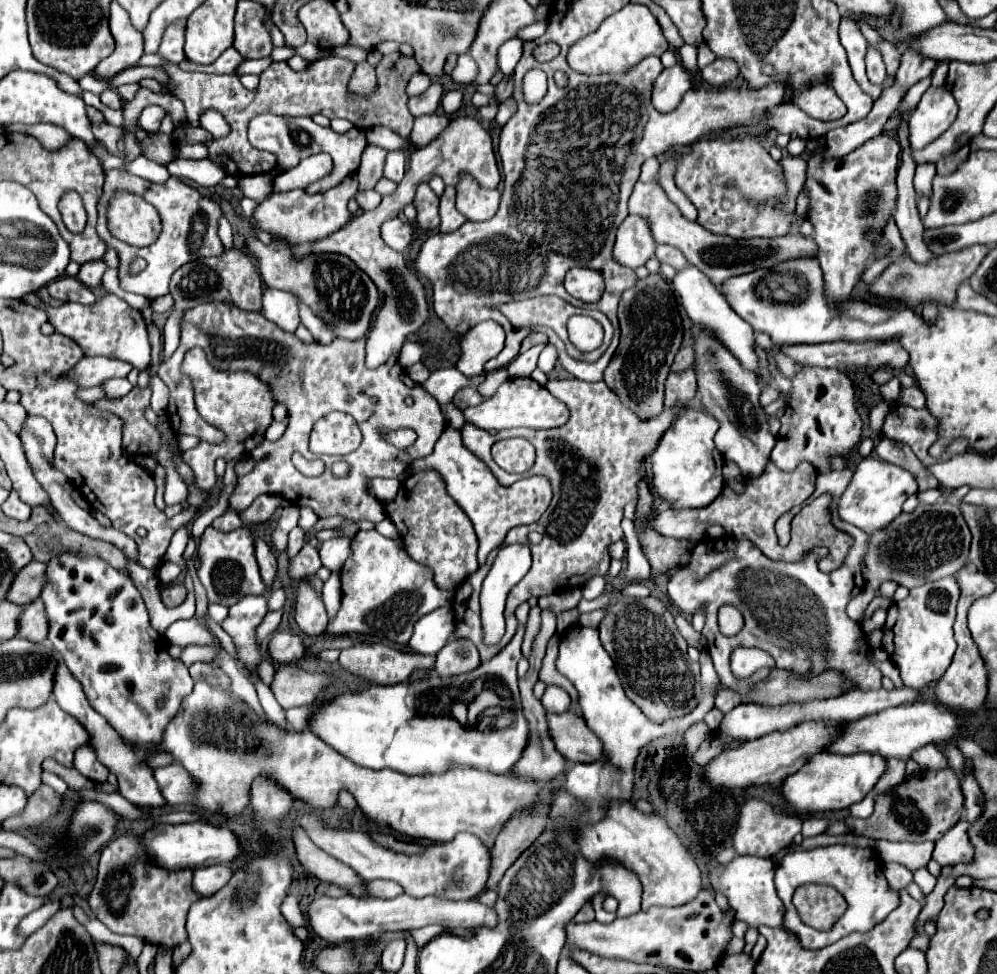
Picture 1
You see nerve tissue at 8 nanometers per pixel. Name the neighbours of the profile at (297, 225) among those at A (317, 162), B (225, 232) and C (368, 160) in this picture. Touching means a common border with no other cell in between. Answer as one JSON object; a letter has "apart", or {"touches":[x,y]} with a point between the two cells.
{"A":{"touches":[290,190]},"B":"apart","C":{"touches":[358,181]}}

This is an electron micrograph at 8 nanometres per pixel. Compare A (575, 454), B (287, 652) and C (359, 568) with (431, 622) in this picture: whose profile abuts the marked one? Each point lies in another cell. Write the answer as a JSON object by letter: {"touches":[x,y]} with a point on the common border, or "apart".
{"A":{"touches":[455,622]},"B":"apart","C":{"touches":[423,617]}}

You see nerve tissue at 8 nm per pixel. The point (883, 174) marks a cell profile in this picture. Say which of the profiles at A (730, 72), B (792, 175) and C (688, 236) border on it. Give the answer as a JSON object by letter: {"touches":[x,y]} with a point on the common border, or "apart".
{"A":"apart","B":{"touches":[806,173]},"C":{"touches":[816,245]}}

